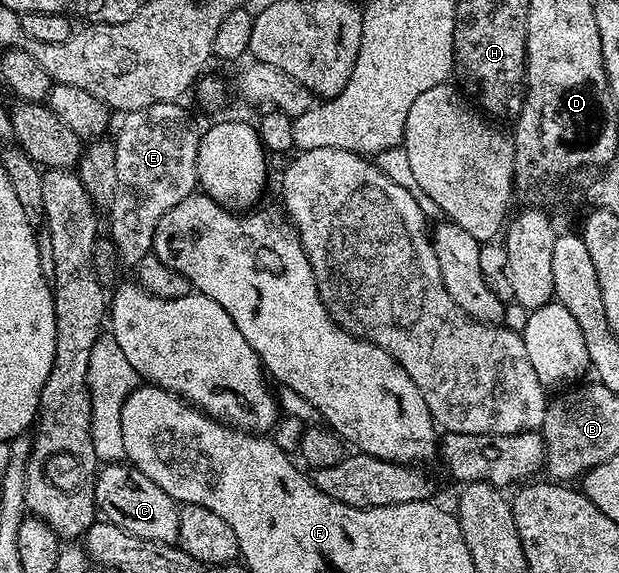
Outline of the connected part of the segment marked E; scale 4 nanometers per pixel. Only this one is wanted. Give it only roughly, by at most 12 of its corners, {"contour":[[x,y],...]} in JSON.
{"contour":[[177,102],[128,111],[109,237],[133,268],[196,191],[200,135]]}

